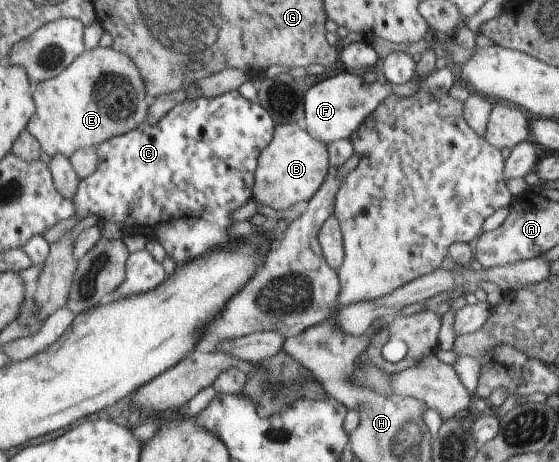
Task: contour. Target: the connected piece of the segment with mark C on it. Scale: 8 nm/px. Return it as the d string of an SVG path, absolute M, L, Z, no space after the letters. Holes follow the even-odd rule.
M238 90L213 99L199 97L195 101L185 100L161 117L159 123L150 126L145 123L137 130L115 137L97 148L101 157L98 171L82 181L79 193L73 200L79 207L78 217L81 220L87 219L87 217L98 217L99 223L104 220L111 221L125 232L143 233L143 225L151 225L161 219L165 221L165 219L173 219L173 217L175 219L183 217L181 213L177 213L177 183L179 183L179 187L185 187L185 191L189 193L191 201L193 201L193 197L197 199L197 203L201 203L205 199L205 205L203 205L205 209L201 213L193 211L195 229L193 227L169 227L169 233L163 233L163 235L158 235L159 231L155 231L155 240L159 241L165 252L173 257L177 266L203 257L205 253L211 253L213 249L235 245L235 237L231 237L229 229L227 229L233 223L231 213L237 211L241 205L245 205L251 199L257 157L271 142L276 125L277 122L273 115L265 107L259 105L258 102L253 103L253 101L245 99ZM161 185L169 187L169 191L165 189L165 193L161 193ZM145 193L147 195L153 193L152 207L149 207L149 197L145 199ZM153 208L155 209L153 217L161 217L161 219L147 219L149 209ZM205 219L209 221L207 223L209 227L223 227L223 229L201 227L201 225L205 225L203 223Z

